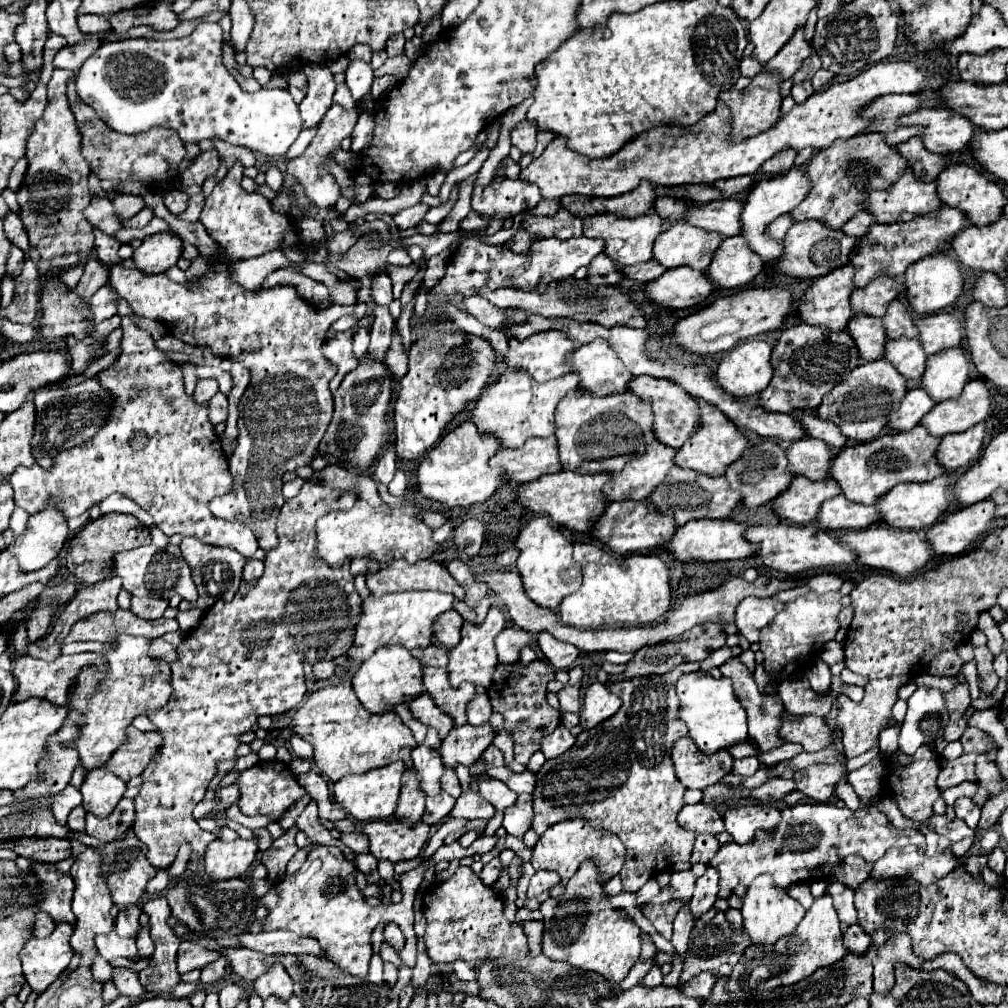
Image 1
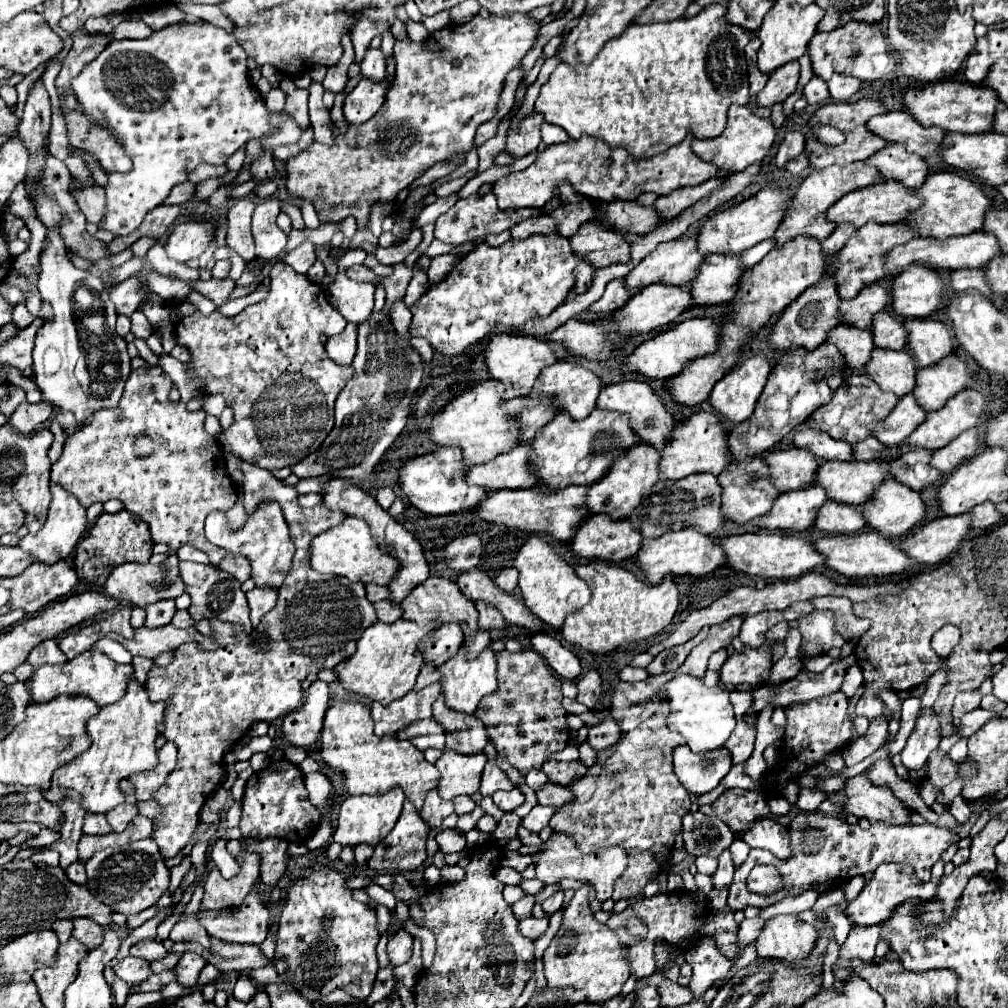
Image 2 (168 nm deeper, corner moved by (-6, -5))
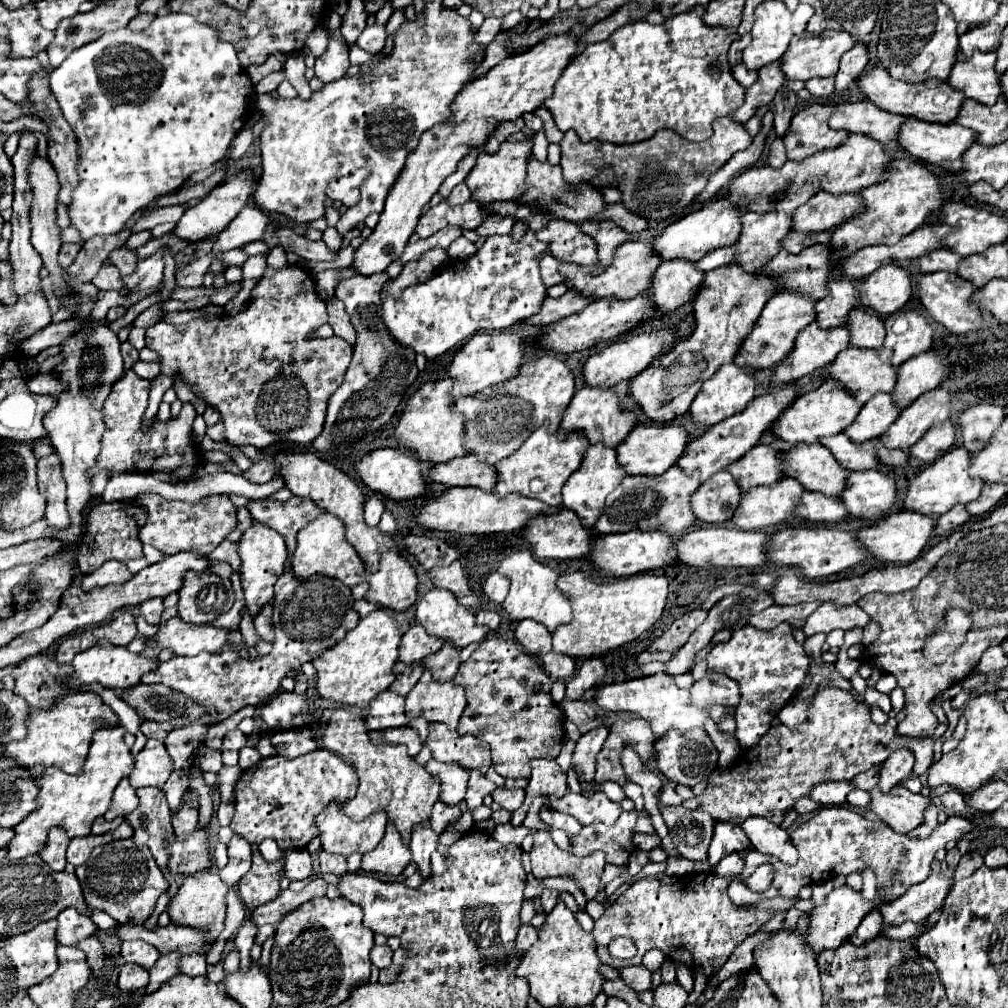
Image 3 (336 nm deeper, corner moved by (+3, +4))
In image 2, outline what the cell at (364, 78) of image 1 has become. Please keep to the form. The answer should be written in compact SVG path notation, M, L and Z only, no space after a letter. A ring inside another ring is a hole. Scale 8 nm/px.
M368 48L364 60L360 62L362 76L372 80L382 80L386 74L386 58L380 48Z

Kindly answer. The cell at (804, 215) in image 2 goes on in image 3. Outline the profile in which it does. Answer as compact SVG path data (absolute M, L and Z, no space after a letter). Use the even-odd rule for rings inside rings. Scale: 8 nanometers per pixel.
M749 211L743 217L743 235L739 235L737 255L745 271L759 271L765 267L783 247L781 239L791 233L793 215L783 211L753 213Z

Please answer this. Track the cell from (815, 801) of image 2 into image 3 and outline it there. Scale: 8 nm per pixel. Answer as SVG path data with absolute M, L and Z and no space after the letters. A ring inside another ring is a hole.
M827 781L827 783L817 783L811 787L811 791L807 793L809 799L821 803L821 805L843 805L847 793L851 791L851 783L849 781Z

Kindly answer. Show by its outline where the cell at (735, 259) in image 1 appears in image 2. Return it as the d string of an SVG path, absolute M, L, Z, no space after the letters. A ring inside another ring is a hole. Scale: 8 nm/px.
M710 254L702 260L698 274L690 282L692 302L696 306L712 306L730 302L738 292L738 280L744 268L738 256Z

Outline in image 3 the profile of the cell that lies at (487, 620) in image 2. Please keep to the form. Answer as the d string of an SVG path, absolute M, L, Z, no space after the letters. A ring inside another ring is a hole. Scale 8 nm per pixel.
M479 609L475 617L477 617L477 625L487 625L489 629L497 629L501 623L499 614L489 609Z

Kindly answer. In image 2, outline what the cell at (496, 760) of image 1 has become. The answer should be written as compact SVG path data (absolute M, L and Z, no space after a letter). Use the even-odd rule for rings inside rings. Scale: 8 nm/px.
M487 762L482 772L482 784L480 784L480 794L482 796L492 796L498 790L508 790L512 788L508 776L493 763Z

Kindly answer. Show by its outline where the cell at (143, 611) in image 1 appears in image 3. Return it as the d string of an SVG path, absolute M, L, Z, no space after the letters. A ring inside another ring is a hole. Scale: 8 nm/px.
M153 597L153 599L147 599L139 609L141 609L141 615L145 617L145 621L155 625L155 623L159 623L161 613L163 613L165 607L163 607L163 599L161 597Z

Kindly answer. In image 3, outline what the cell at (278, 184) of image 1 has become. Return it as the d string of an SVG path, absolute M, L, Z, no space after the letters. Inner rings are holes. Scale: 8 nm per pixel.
M245 205L239 211L239 215L229 223L229 227L219 235L219 241L215 243L211 255L239 249L241 245L251 243L251 241L261 241L267 227L269 227L269 215L261 211L259 207Z

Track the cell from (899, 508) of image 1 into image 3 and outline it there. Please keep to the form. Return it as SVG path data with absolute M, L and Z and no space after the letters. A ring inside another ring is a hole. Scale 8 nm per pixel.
M877 469L853 471L847 477L847 485L841 497L851 515L879 521L893 507L897 487L889 475Z

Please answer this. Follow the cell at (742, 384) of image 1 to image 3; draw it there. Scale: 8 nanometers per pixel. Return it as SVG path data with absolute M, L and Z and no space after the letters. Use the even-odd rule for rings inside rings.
M727 363L727 365L721 365L719 371L703 383L689 411L697 423L715 425L735 413L741 413L753 397L755 397L755 377L745 367L739 367L737 363Z

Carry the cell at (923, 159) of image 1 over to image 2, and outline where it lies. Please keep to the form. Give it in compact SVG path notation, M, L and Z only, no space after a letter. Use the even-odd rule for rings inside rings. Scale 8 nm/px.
M888 144L888 148L872 154L866 164L878 170L882 182L896 180L908 188L920 188L928 174L928 164L920 156L908 154L902 144Z

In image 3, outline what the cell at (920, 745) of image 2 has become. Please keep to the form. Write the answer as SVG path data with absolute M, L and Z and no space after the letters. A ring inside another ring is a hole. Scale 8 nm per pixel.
M897 749L893 755L887 757L887 761L883 761L881 771L879 771L879 787L881 791L889 791L891 787L899 785L905 777L911 775L915 757L909 749Z

